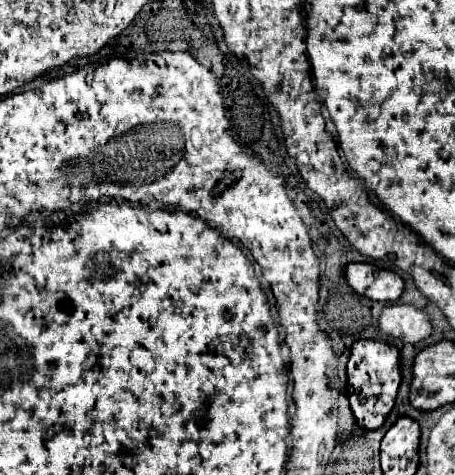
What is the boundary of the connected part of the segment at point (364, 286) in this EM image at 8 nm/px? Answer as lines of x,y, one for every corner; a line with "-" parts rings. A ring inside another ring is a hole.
348,263
344,277
358,295
372,301
396,301
404,289
404,281
396,273
372,263

